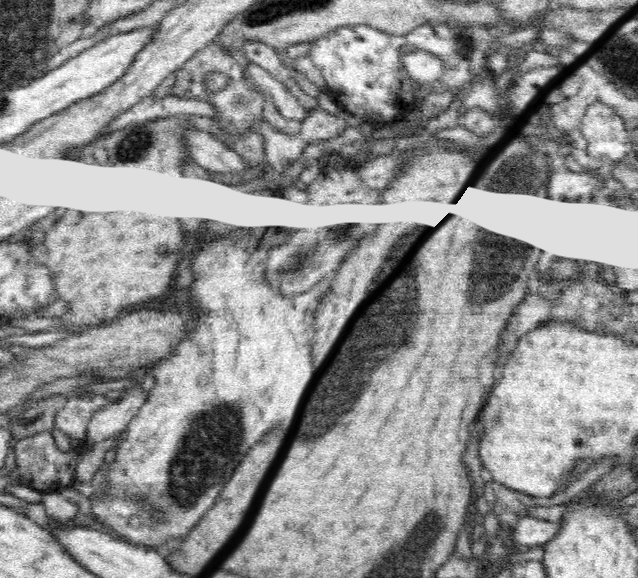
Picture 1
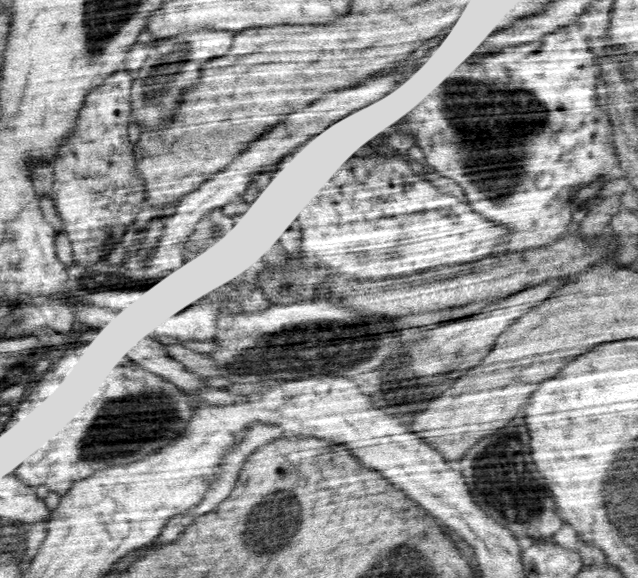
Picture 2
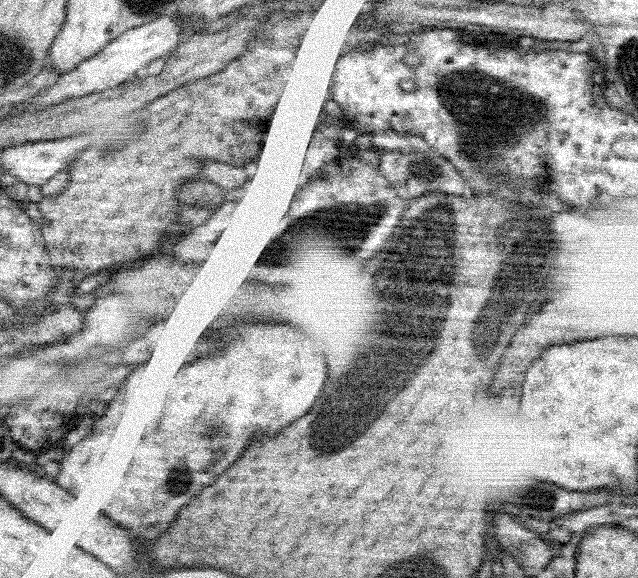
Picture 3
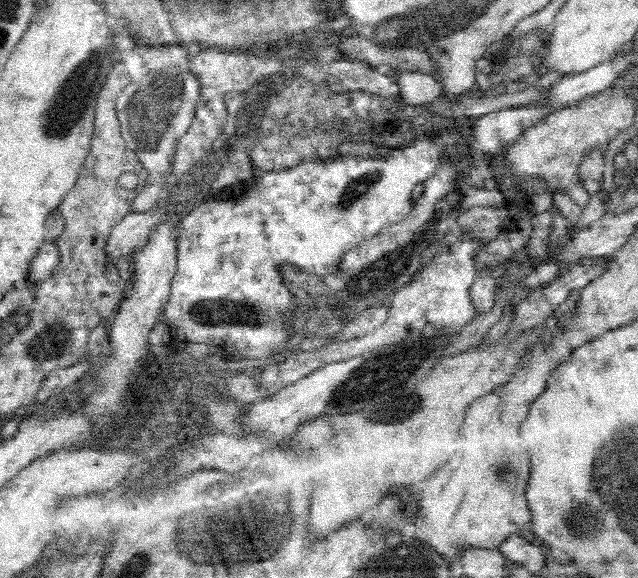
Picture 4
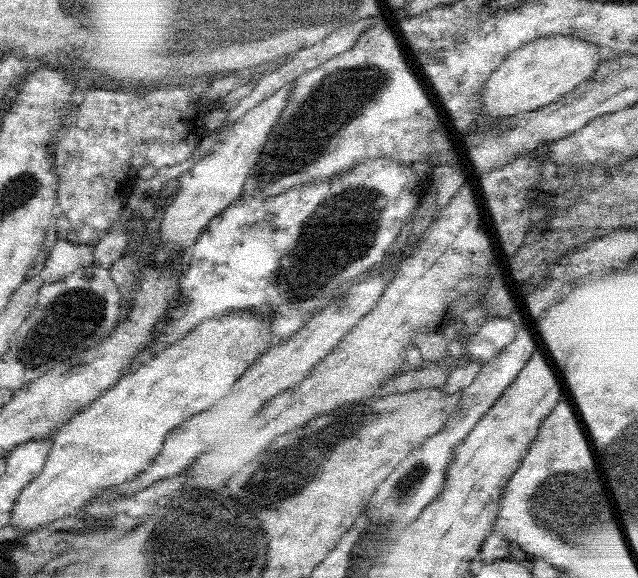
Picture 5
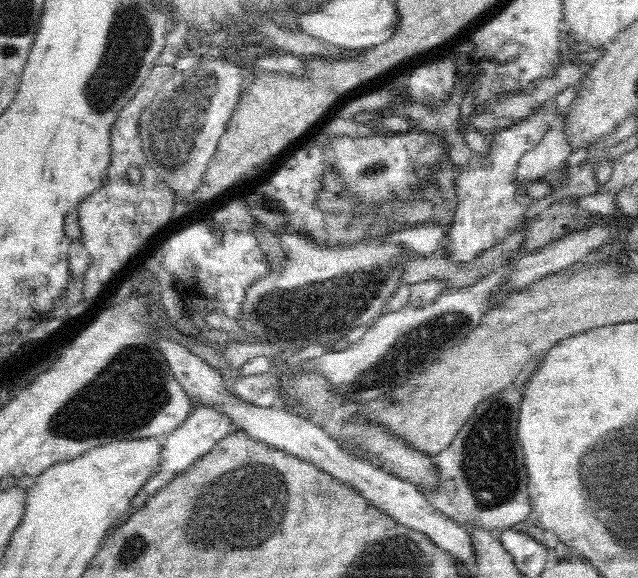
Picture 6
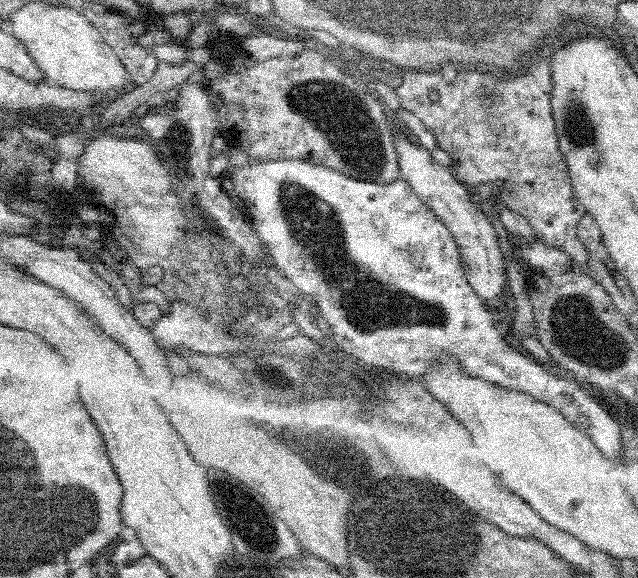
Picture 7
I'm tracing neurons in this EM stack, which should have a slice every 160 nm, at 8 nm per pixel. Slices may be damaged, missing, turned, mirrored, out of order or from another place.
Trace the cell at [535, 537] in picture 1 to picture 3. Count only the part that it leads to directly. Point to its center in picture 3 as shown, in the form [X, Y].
[595, 518]

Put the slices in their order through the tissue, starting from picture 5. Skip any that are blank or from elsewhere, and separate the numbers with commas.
5, 7, 4, 6, 2, 3, 1

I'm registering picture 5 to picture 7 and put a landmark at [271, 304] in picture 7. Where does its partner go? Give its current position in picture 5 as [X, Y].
[392, 295]

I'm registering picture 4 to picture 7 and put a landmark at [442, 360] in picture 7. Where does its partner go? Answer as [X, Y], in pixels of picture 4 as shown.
[196, 360]

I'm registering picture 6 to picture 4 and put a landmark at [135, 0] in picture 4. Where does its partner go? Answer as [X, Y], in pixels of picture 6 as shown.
[151, 9]

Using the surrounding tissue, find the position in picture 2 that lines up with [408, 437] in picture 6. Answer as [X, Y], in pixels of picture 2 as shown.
[423, 454]

